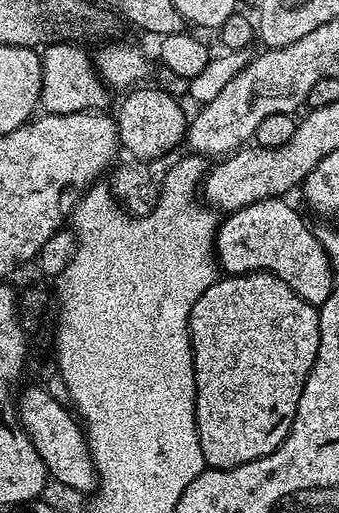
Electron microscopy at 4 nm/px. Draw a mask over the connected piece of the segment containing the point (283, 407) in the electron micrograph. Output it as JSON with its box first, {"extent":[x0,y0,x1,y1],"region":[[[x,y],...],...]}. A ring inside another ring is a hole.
{"extent":[190,272,320,468],"region":[[[244,272],[241,274],[226,274],[215,280],[204,294],[192,306],[190,315],[190,348],[194,351],[194,381],[196,382],[196,426],[200,438],[200,450],[206,459],[206,468],[235,468],[244,462],[252,462],[256,458],[264,458],[272,454],[284,442],[284,438],[290,432],[292,422],[296,418],[296,410],[300,402],[300,394],[308,374],[318,357],[320,346],[320,322],[318,321],[318,308],[313,304],[304,302],[292,291],[280,278],[276,278],[270,272]]]}

